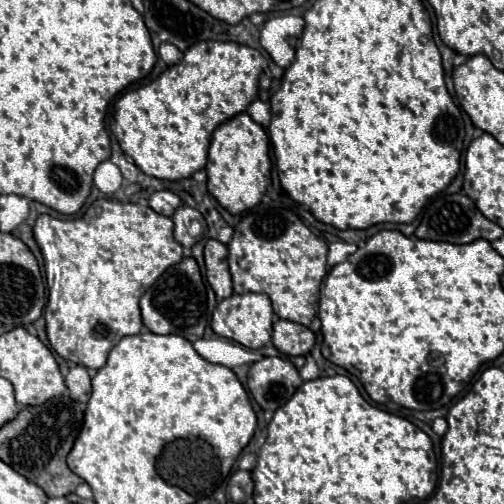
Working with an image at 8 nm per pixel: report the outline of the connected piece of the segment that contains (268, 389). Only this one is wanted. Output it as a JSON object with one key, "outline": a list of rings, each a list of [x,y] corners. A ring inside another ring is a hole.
{"outline":[[[264,357],[250,365],[248,389],[266,411],[276,411],[302,385],[298,369],[282,357]]]}

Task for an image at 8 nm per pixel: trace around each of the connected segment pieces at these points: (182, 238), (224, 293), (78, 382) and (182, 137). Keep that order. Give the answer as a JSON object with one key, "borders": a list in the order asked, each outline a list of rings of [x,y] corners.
{"borders":[[[[182,205],[182,207],[176,209],[176,213],[172,215],[172,221],[174,221],[174,237],[176,237],[176,241],[178,241],[182,247],[192,247],[192,245],[196,243],[196,239],[188,235],[188,225],[190,225],[190,221],[194,221],[194,219],[204,221],[202,213],[196,211],[196,209],[192,209],[192,207],[188,207],[188,205]]],[[[208,239],[204,247],[206,279],[218,299],[232,295],[232,277],[228,269],[228,247],[218,239]]],[[[76,365],[68,371],[66,375],[66,387],[70,391],[70,397],[78,403],[86,403],[90,399],[92,387],[90,387],[90,375],[86,371],[86,367]]],[[[200,41],[192,45],[180,63],[168,67],[152,83],[124,93],[116,103],[112,133],[116,135],[122,151],[134,159],[134,163],[150,177],[178,181],[204,169],[208,161],[208,145],[212,131],[226,119],[246,111],[246,107],[258,97],[258,77],[262,73],[264,57],[258,49],[220,43],[220,41]]]]}

